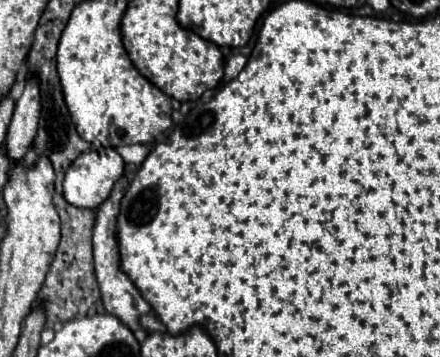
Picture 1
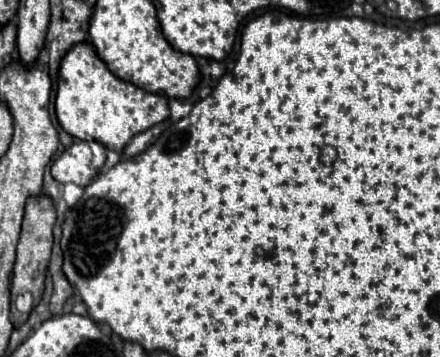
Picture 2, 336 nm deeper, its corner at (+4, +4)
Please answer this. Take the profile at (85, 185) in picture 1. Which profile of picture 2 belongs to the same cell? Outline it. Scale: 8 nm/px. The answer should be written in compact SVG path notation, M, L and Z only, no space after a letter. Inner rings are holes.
M74 139L72 147L52 163L52 177L58 183L76 183L86 187L96 179L105 161L106 148L102 144Z

